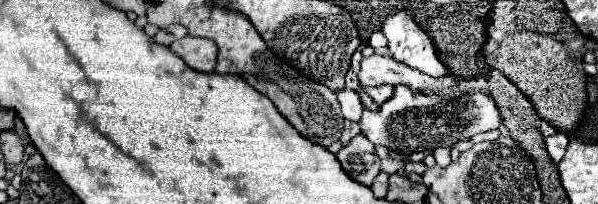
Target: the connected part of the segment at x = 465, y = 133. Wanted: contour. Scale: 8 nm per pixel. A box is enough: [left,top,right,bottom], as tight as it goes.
[359,85,501,155]

